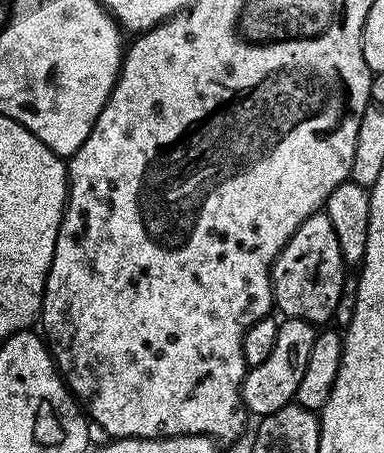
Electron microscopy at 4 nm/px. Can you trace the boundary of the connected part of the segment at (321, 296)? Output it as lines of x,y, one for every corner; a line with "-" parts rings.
325,212
308,217
291,235
273,265
273,303
282,318
294,317
320,323
337,309
345,289
347,266
335,239
335,227

